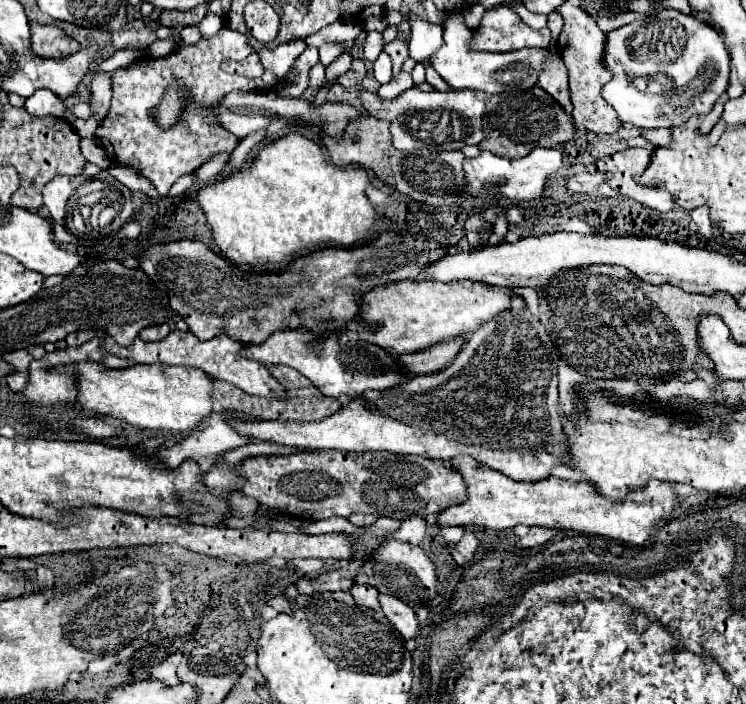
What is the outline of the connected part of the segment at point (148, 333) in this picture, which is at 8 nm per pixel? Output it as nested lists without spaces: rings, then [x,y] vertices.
[[[162,324],[162,326],[148,326],[144,330],[140,330],[140,338],[142,340],[160,340],[168,334],[168,324]]]

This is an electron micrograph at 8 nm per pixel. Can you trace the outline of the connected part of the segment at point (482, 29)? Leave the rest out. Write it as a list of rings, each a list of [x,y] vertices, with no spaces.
[[[494,6],[484,12],[482,22],[472,30],[470,50],[512,52],[520,48],[548,48],[552,32],[526,26],[516,12],[506,6]]]

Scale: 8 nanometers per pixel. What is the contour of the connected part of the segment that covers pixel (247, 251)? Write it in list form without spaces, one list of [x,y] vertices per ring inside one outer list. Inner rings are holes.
[[[288,134],[276,142],[266,144],[254,158],[248,170],[228,174],[220,182],[198,188],[198,204],[212,226],[212,236],[222,254],[238,264],[252,266],[254,270],[278,272],[294,258],[304,256],[324,246],[356,248],[368,240],[368,230],[374,224],[376,210],[368,202],[364,190],[370,184],[366,170],[354,166],[334,166],[322,148],[300,134]]]

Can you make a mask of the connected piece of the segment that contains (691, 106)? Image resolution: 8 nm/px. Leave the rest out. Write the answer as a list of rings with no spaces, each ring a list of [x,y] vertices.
[[[660,10],[658,14],[644,16],[606,34],[606,66],[614,78],[604,86],[602,98],[618,112],[622,122],[638,128],[676,128],[682,126],[692,114],[708,114],[716,100],[728,88],[730,56],[722,36],[712,26],[686,16],[678,10]]]

